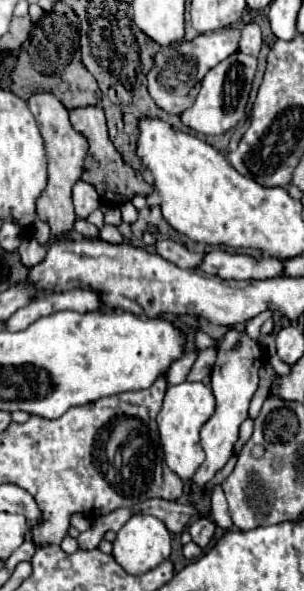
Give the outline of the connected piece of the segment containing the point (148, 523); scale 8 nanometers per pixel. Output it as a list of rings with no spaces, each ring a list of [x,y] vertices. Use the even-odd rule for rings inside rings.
[[[143,513],[133,515],[121,527],[121,531],[117,533],[117,539],[113,541],[113,557],[115,557],[115,561],[131,575],[141,575],[141,573],[147,573],[147,571],[155,569],[169,555],[171,555],[171,535],[169,535],[167,527],[159,519],[155,519],[151,515],[143,515]]]

